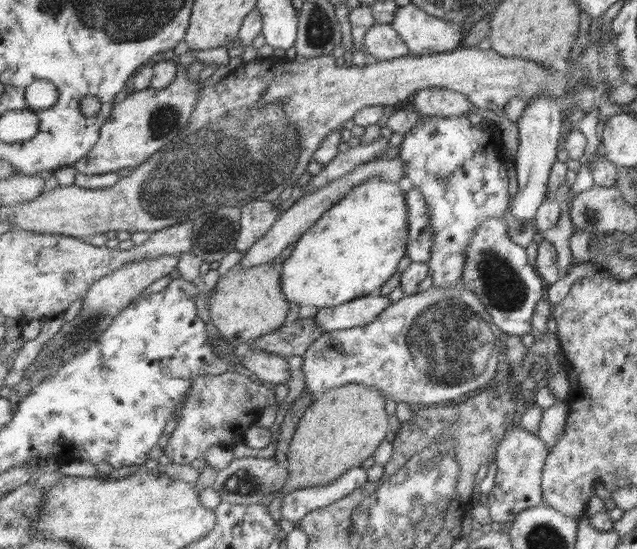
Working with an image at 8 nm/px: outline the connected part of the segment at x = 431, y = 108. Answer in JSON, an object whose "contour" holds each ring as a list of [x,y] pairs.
{"contour":[[[428,88],[414,95],[409,104],[419,116],[456,116],[475,106],[464,93],[444,88]]]}

